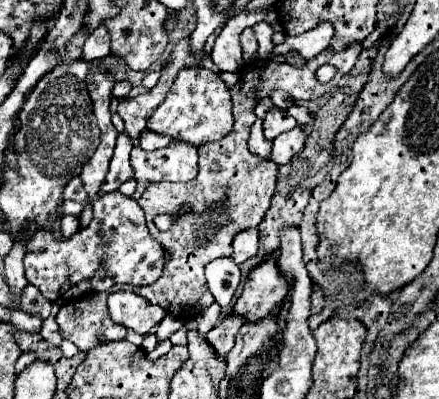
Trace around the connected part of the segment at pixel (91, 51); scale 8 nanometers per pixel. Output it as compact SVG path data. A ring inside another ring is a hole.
M104 26L96 28L90 34L90 40L86 40L86 44L84 44L84 54L86 54L86 58L102 58L102 56L110 54L110 34Z

